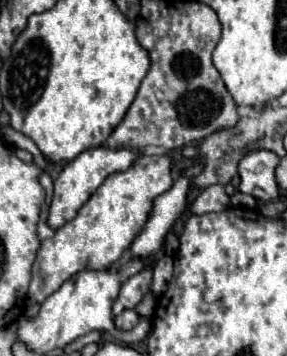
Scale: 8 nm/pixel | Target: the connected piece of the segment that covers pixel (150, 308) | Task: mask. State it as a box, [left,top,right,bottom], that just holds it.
[135,291,155,318]

